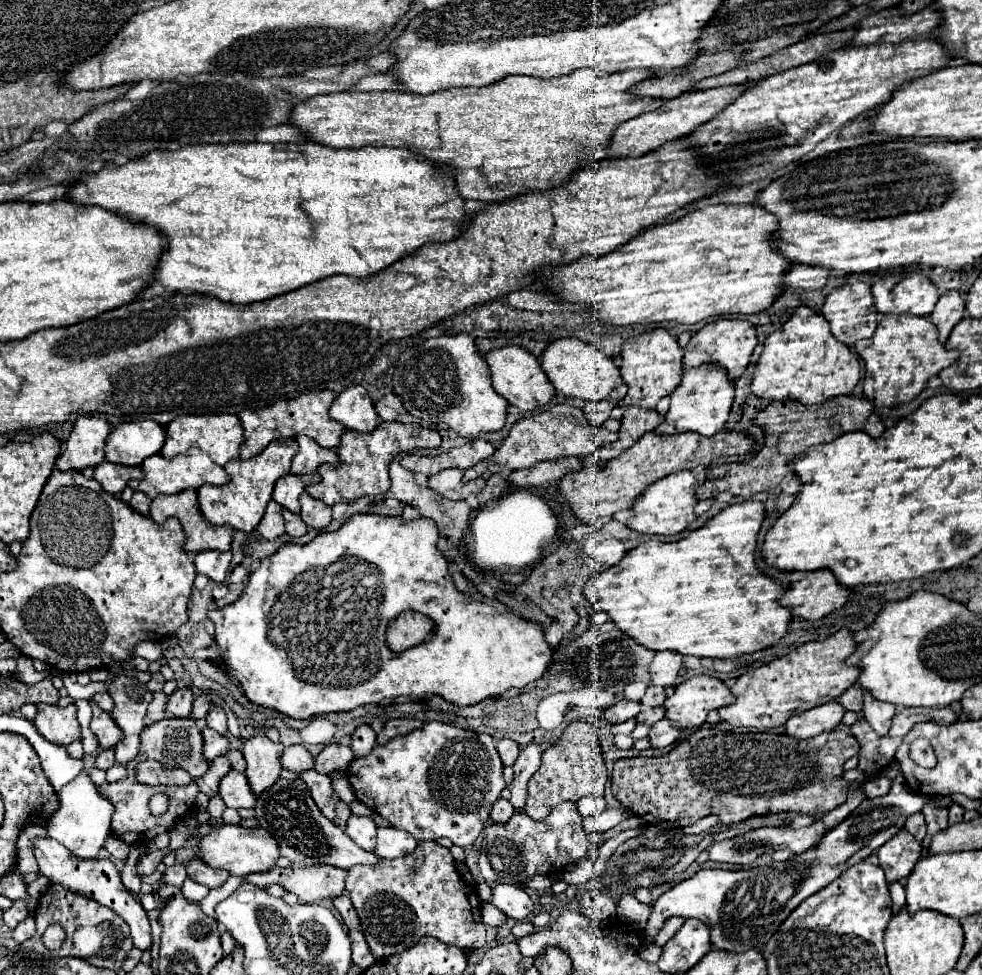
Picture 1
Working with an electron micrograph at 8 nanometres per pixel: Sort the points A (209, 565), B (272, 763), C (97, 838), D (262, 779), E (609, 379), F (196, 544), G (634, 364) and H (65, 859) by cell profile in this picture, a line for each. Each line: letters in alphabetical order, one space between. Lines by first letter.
A
B D
C
E
F
G
H

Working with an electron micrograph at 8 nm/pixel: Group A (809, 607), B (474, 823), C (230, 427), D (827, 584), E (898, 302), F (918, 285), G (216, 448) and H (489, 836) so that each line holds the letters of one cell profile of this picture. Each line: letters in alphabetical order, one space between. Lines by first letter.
A D
B
C G
E F
H

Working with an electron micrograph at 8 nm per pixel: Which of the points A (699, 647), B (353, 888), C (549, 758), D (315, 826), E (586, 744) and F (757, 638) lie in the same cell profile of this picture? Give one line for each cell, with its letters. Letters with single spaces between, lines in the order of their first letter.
A F
B
C E
D

